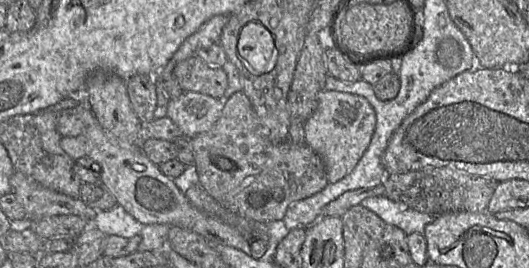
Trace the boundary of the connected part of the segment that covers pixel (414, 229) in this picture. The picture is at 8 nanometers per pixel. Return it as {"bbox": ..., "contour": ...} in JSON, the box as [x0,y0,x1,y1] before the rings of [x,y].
{"bbox":[360,195,437,235],"contour":[[[385,195],[368,197],[360,205],[375,213],[384,222],[400,228],[406,235],[423,234],[425,227],[437,217],[413,210]]]}

